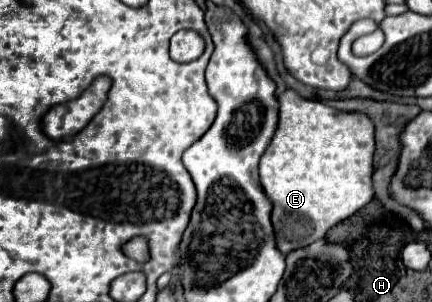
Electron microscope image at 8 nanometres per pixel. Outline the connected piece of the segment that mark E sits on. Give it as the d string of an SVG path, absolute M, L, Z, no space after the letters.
M286 90L278 96L280 100L280 122L272 146L260 160L260 182L268 198L274 202L272 224L276 230L276 242L280 252L288 254L296 248L304 248L326 232L364 208L374 198L372 172L374 172L374 122L364 112L336 110L320 100L302 98L296 90Z

